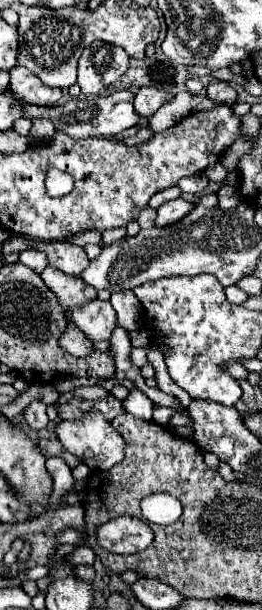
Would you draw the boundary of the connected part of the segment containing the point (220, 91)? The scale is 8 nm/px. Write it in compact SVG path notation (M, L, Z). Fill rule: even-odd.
M210 80L206 86L206 96L220 102L220 104L234 104L236 102L236 90L232 88L230 82L222 80Z

